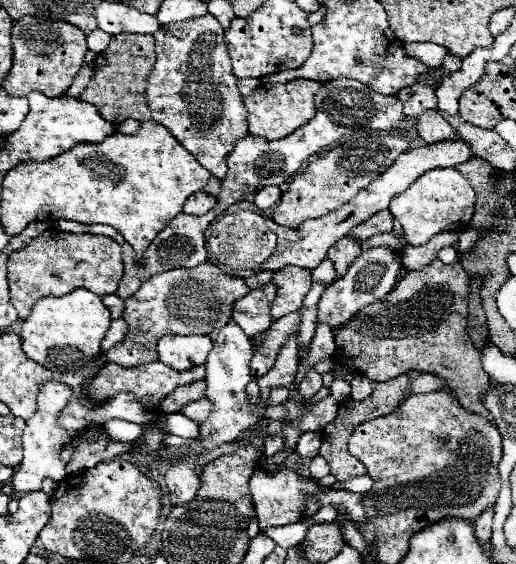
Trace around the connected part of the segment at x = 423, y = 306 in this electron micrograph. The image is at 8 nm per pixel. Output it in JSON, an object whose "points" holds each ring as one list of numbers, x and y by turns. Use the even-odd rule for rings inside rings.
{"points":[[434,260,422,270,406,272,406,276,398,280,398,284,388,296,370,304,368,308,362,308,360,316,356,312,352,320,348,320,344,326,332,328,334,342,336,342,336,356,334,356,336,364,344,364,344,356,346,356,346,360,350,360,352,370,366,376,372,382,386,382,386,380,392,380,396,376,410,374,410,372,440,376,458,396,460,404,492,420,492,416,488,416,488,412,484,412,484,406,480,404,480,394,486,392,490,378,480,364,480,352,474,348,466,332,468,286,470,286,470,276,464,272,460,262,444,264,440,260]]}

